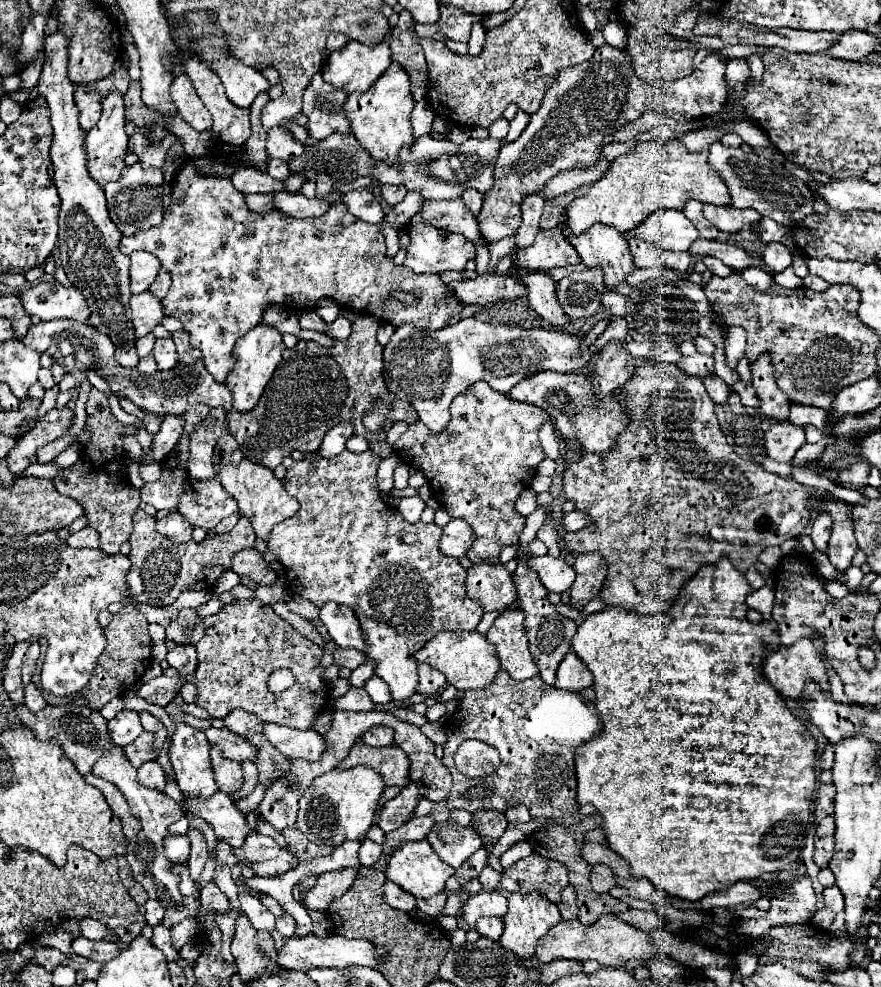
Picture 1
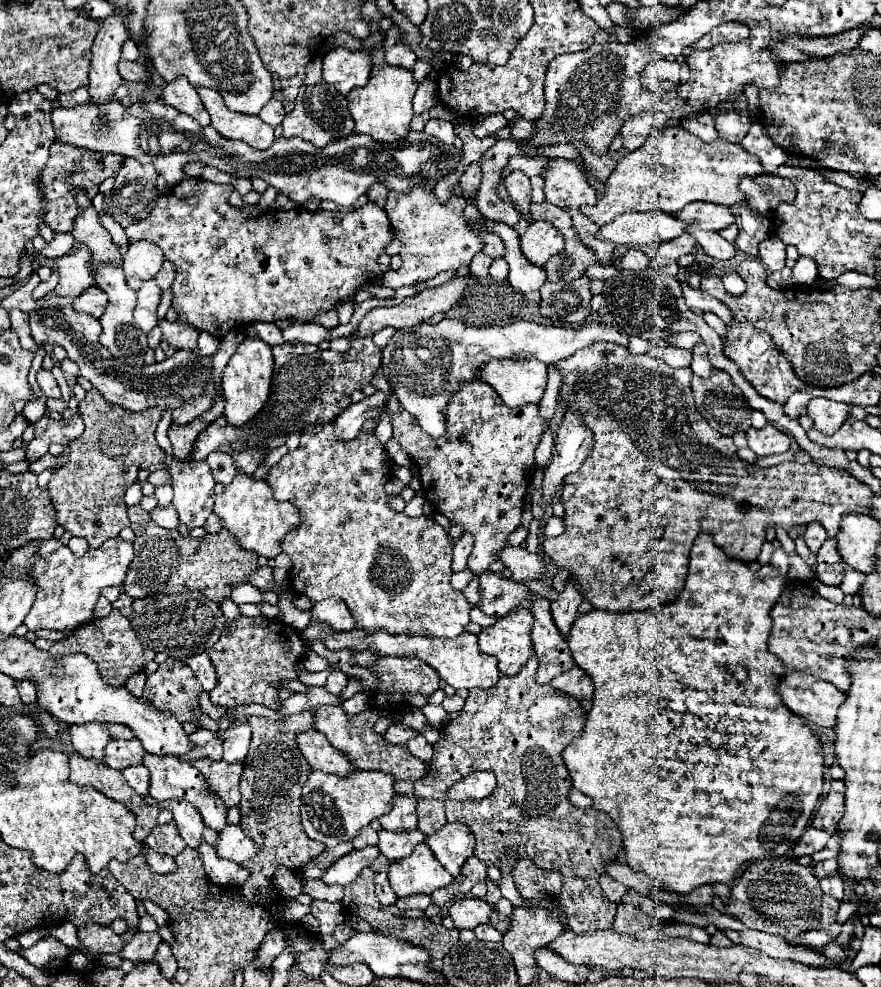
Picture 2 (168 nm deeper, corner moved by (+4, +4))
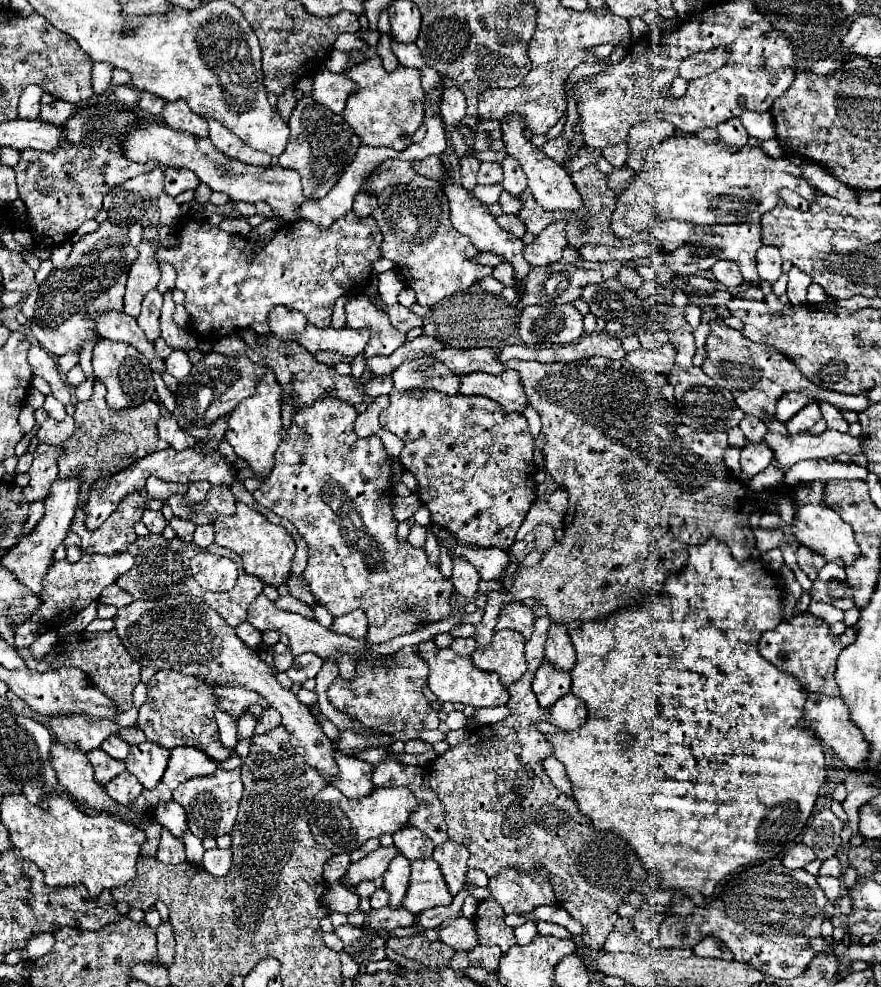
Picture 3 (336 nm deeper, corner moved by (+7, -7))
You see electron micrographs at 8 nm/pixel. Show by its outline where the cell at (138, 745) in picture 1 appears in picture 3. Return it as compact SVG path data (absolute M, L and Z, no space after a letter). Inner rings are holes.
M91 750L89 752L89 760L93 762L93 768L97 772L97 782L101 782L101 784L111 782L115 776L125 772L125 762L111 758L103 750Z

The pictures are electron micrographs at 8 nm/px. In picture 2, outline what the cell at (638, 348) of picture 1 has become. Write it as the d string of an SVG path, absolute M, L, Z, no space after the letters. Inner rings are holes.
M442 319L438 325L420 323L416 327L398 329L382 351L382 373L392 391L420 423L420 427L434 437L444 435L444 411L452 393L460 383L478 379L480 367L492 359L538 359L546 365L570 357L574 351L596 341L612 341L628 345L628 335L606 323L582 323L582 327L544 327L536 323L518 321L504 327L468 327L456 319Z

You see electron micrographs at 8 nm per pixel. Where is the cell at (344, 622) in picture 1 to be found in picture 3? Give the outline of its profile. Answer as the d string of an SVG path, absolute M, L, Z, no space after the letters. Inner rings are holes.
M355 610L351 614L339 616L333 620L331 630L337 634L349 634L353 638L365 638L367 634L367 618L361 610Z

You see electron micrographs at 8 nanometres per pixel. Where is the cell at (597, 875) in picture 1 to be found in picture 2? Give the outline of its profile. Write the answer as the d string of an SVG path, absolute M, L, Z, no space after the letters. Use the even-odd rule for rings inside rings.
M602 875L602 877L600 877L600 885L602 885L604 895L606 895L612 903L620 903L620 899L622 899L624 893L626 893L624 885L618 883L618 881L614 881L610 875Z

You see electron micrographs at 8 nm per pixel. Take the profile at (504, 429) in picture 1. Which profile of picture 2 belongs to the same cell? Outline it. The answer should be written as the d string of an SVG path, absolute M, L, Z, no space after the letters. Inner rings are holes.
M480 379L462 383L460 389L452 395L450 403L446 405L446 433L440 439L428 437L418 425L416 417L412 417L406 409L402 409L396 395L390 395L388 409L390 409L390 423L394 427L394 435L396 439L400 439L398 443L418 465L424 497L432 503L432 507L438 513L446 515L452 523L462 525L464 531L468 531L474 537L474 549L468 559L468 569L474 571L476 575L488 571L488 567L498 559L498 551L504 547L508 535L520 527L526 489L536 469L534 449L540 443L540 437L546 429L538 415L538 405L522 405L510 409L502 403L500 395L488 383Z

